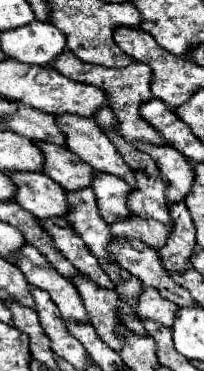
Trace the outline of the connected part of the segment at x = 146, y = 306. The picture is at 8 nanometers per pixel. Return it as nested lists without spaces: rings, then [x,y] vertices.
[[[144,287],[136,309],[138,309],[138,317],[140,317],[140,319],[158,321],[158,323],[162,323],[164,327],[172,327],[172,325],[174,325],[174,319],[176,319],[178,305],[174,305],[174,303],[168,301],[168,299],[164,299],[156,289]]]

